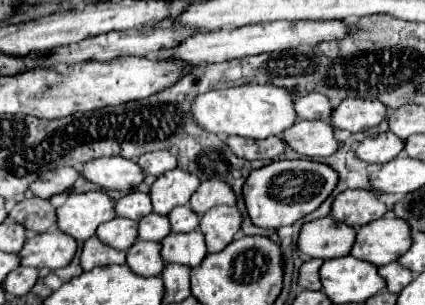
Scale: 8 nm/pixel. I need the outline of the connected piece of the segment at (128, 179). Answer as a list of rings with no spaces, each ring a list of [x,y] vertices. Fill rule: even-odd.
[[[98,158],[90,160],[80,170],[82,178],[100,186],[102,190],[134,190],[142,180],[142,172],[138,170],[138,164],[126,158]]]

